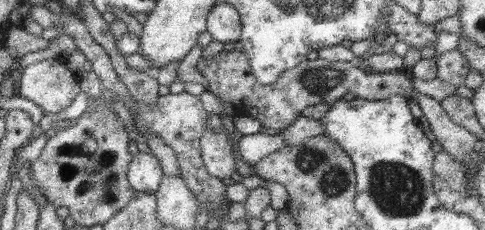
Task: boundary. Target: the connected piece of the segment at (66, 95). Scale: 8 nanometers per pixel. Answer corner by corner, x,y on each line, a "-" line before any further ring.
57,59
29,65
16,75
16,92
37,104
45,115
73,106
81,92
79,77

